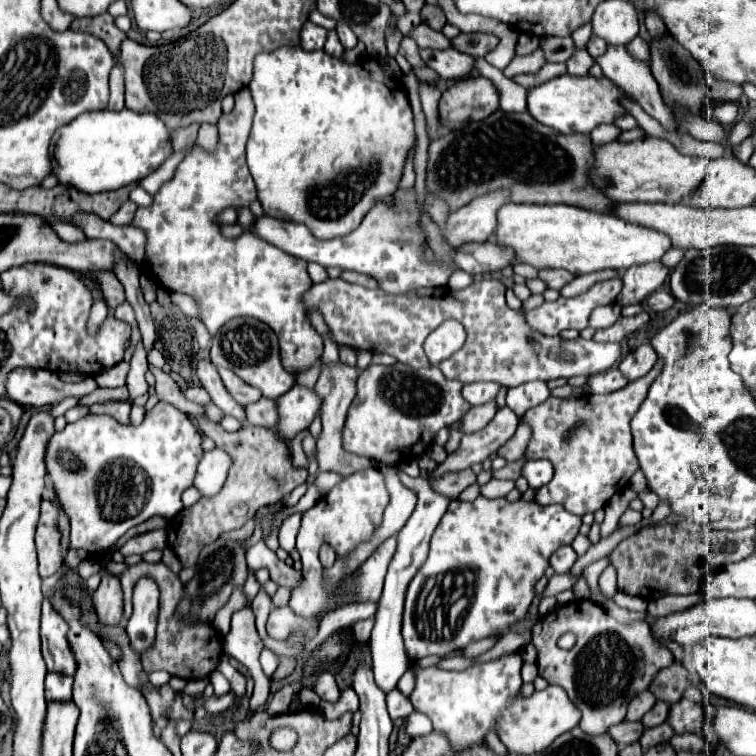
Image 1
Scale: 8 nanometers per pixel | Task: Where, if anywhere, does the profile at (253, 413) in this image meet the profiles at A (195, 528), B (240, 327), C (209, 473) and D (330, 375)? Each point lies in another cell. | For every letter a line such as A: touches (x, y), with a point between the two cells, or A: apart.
A: touches (261, 425)
B: touches (269, 397)
C: apart
D: apart

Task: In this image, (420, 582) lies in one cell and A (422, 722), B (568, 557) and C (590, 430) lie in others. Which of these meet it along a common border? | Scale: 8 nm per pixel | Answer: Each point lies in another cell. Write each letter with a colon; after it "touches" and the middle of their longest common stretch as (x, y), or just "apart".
A: apart
B: touches (555, 550)
C: touches (560, 504)

